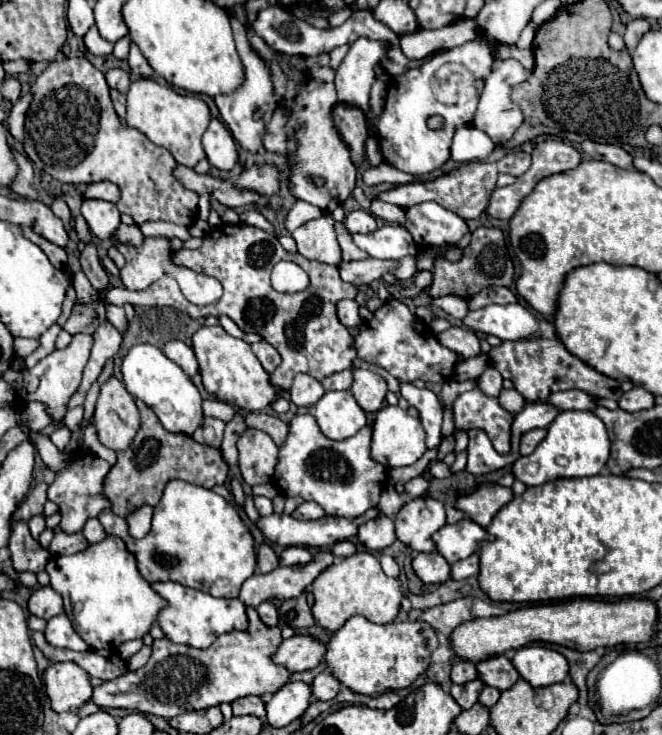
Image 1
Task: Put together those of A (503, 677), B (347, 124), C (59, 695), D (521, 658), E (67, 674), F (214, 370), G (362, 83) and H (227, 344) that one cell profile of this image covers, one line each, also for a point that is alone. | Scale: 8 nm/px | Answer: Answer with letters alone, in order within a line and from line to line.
A
B
C E
D
F H
G

